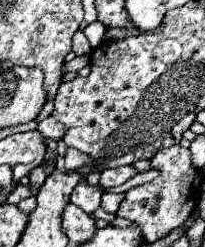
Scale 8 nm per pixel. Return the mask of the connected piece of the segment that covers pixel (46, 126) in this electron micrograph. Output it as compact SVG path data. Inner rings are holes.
M52 115L50 117L46 117L46 119L42 119L40 123L38 123L38 131L44 135L44 137L48 137L48 139L54 139L54 141L60 141L62 137L64 137L64 125L62 123L58 123Z

